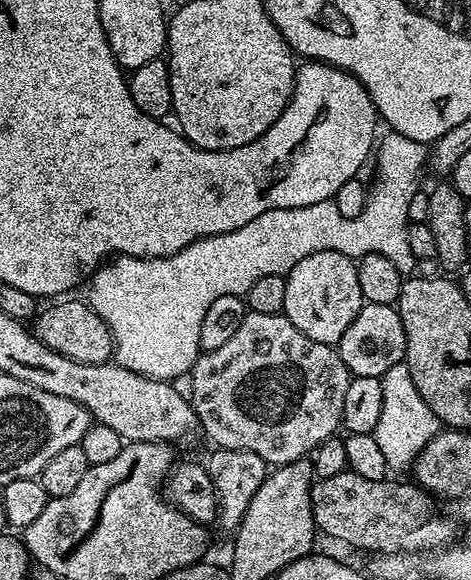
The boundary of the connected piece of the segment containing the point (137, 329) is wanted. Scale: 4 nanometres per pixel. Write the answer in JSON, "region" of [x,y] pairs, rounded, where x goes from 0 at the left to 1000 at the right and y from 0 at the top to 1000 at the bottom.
{"region":[[[820,228],[807,234],[796,253],[792,288],[800,291],[803,305],[788,326],[792,340],[769,357],[756,378],[735,378],[720,366],[711,343],[673,347],[673,353],[648,353],[631,360],[599,357],[571,360],[571,367],[554,367],[554,374],[537,374],[529,388],[512,388],[512,395],[495,395],[486,402],[469,402],[452,409],[435,409],[410,416],[393,429],[367,436],[359,443],[301,447],[280,440],[246,440],[229,445],[191,476],[183,490],[180,519],[223,553],[236,576],[240,593],[240,619],[253,631],[282,643],[299,643],[318,653],[367,657],[378,647],[395,647],[406,631],[425,616],[423,583],[427,581],[427,553],[444,526],[461,519],[461,512],[480,509],[522,510],[524,500],[554,478],[603,478],[631,457],[631,450],[648,450],[675,433],[713,433],[739,440],[749,448],[764,448],[773,440],[815,440],[843,457],[858,478],[870,476],[885,448],[868,429],[866,374],[868,352],[885,329],[892,328],[894,295],[911,278],[911,257],[900,247],[873,236],[839,228]]]}

